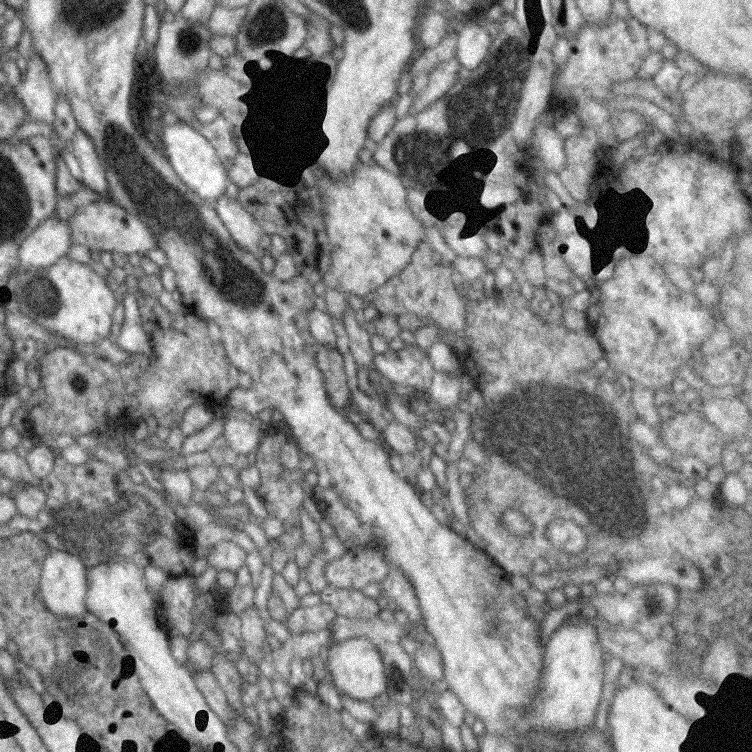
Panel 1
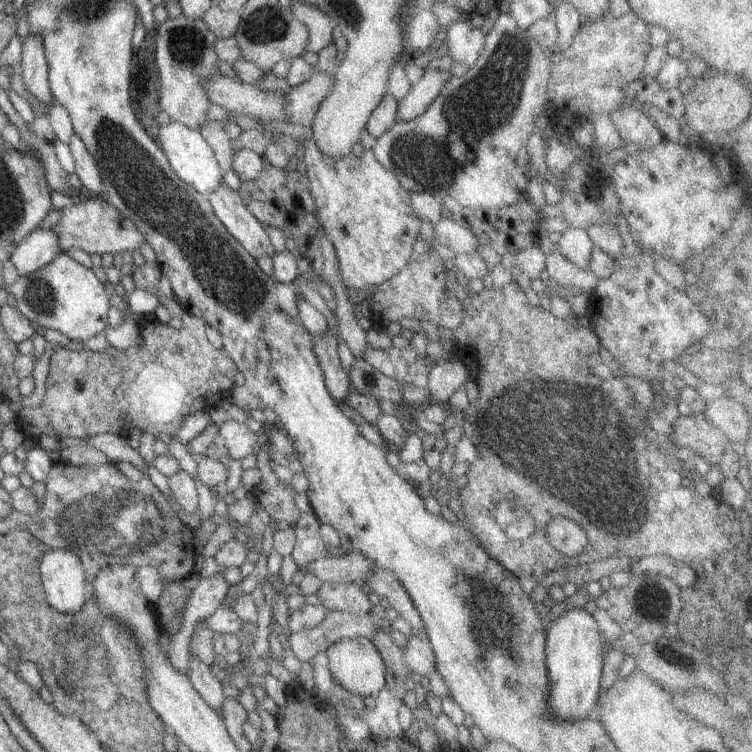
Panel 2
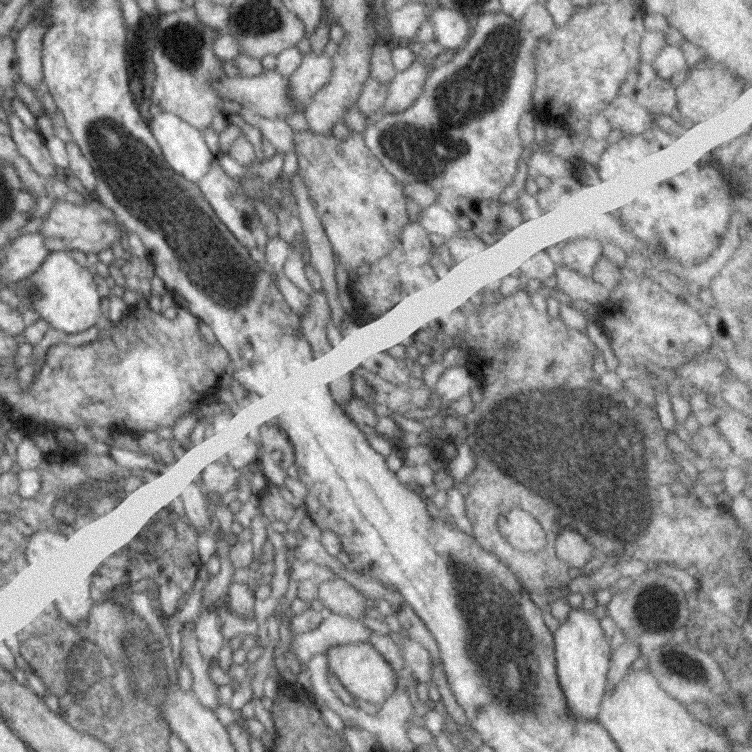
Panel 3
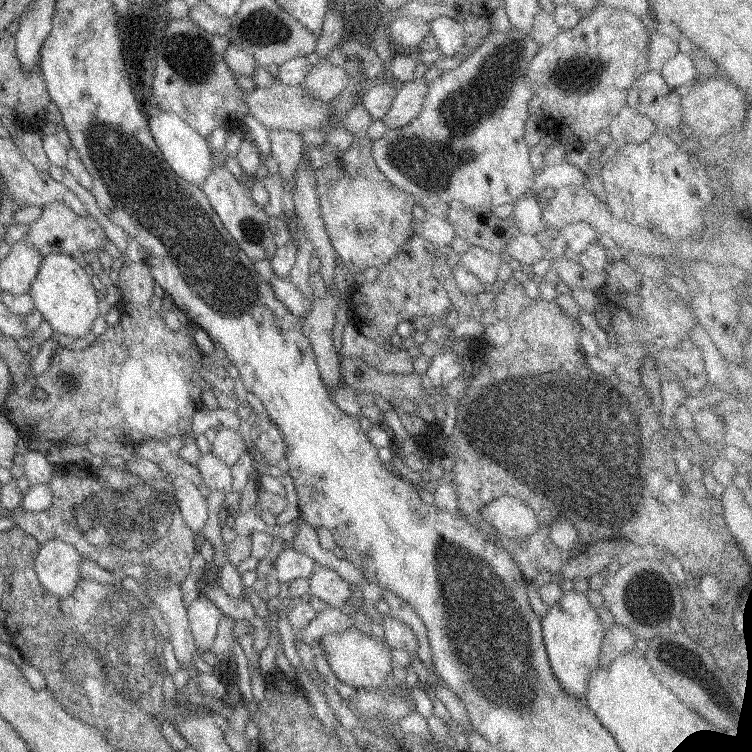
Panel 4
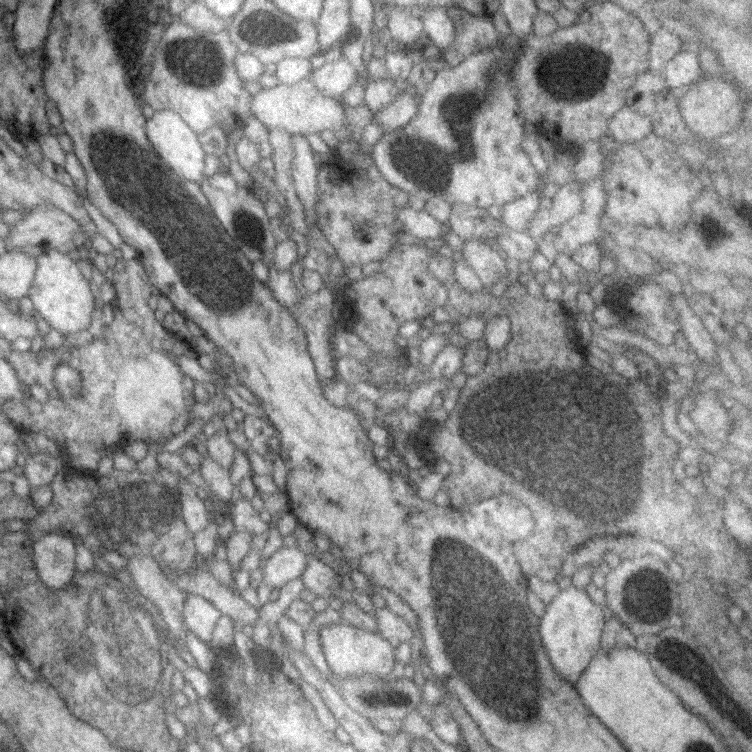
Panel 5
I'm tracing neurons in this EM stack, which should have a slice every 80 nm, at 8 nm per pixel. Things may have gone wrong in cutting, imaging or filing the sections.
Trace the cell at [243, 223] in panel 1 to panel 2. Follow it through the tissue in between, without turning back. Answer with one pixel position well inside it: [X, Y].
[238, 222]

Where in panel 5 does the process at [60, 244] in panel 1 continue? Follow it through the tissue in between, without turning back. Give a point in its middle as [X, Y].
[13, 273]

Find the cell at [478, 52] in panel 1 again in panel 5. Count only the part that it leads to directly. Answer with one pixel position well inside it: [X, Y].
[435, 23]

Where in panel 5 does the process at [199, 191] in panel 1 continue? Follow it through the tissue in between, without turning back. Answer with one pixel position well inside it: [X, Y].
[176, 144]

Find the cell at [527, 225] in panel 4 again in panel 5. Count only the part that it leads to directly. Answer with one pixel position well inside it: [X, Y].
[515, 214]

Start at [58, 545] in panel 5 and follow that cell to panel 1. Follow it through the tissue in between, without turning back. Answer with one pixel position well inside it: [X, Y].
[63, 575]

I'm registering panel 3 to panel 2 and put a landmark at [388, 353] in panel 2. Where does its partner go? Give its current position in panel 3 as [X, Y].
[395, 363]

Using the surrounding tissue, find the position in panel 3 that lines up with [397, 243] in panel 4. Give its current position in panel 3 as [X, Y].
[388, 230]

